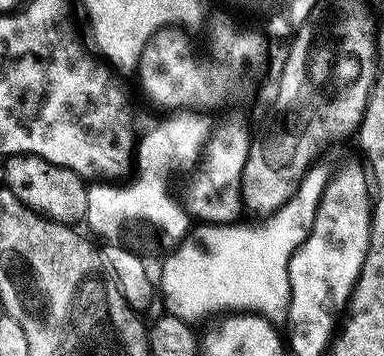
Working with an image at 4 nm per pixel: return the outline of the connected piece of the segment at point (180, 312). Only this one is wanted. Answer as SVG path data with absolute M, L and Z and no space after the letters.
M320 160L313 164L301 180L295 194L282 205L273 215L257 224L217 224L199 223L185 237L182 248L171 251L160 276L158 286L161 292L160 300L168 305L167 313L189 322L220 310L230 312L257 313L270 320L276 326L285 325L289 319L290 310L290 281L287 266L295 257L300 244L310 234L315 214L318 211L319 200L326 190L334 174L334 168L327 160Z

